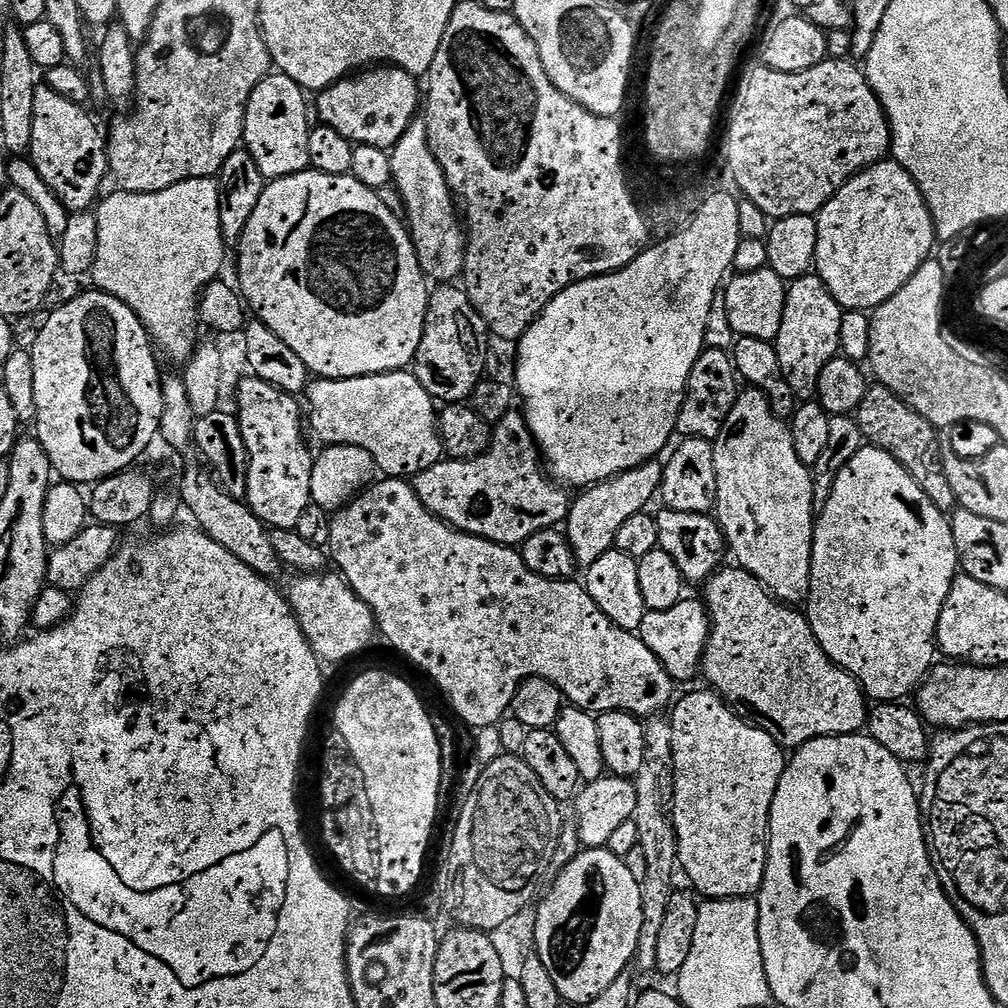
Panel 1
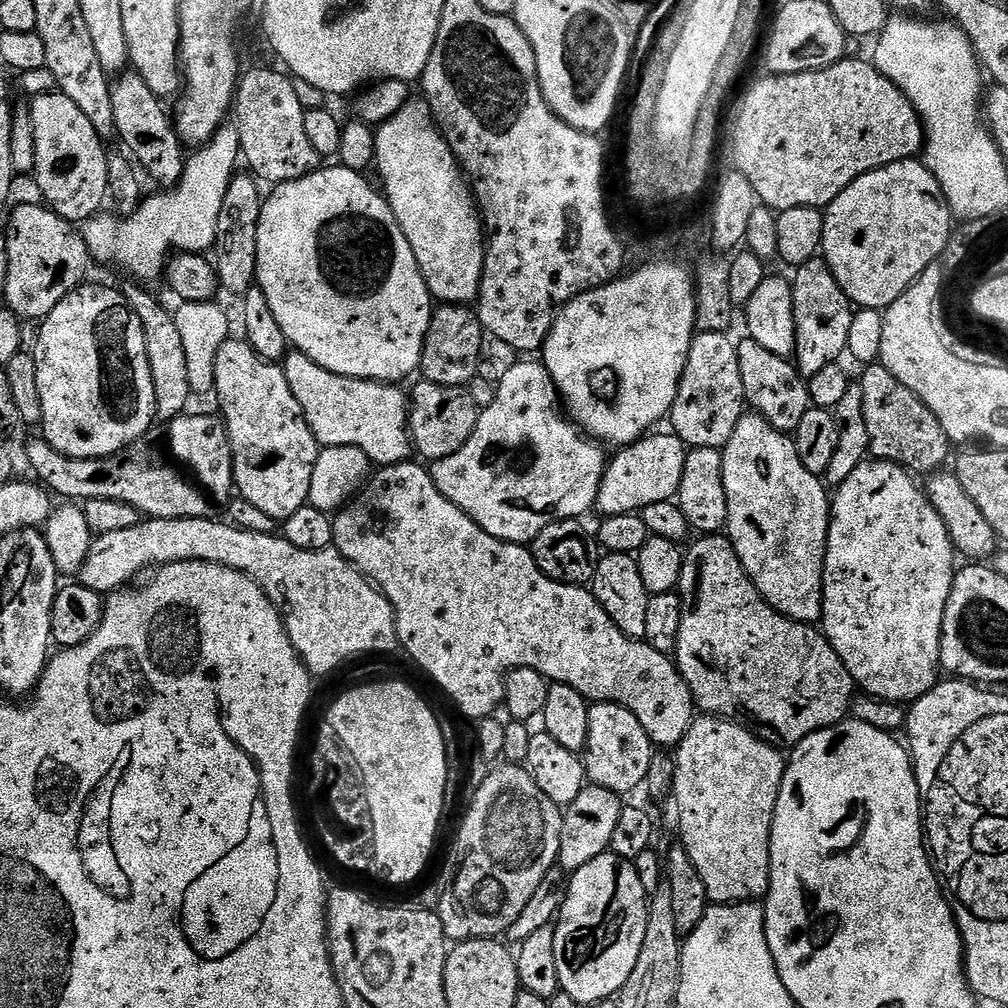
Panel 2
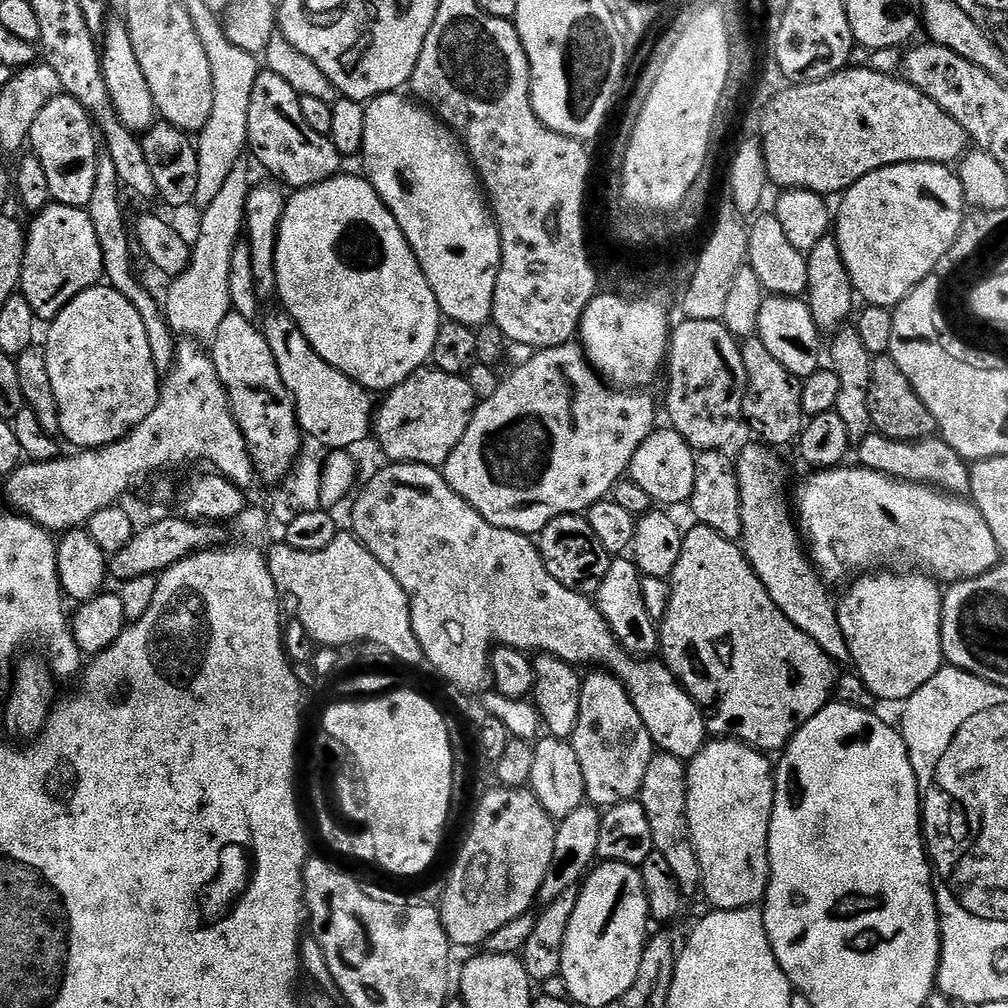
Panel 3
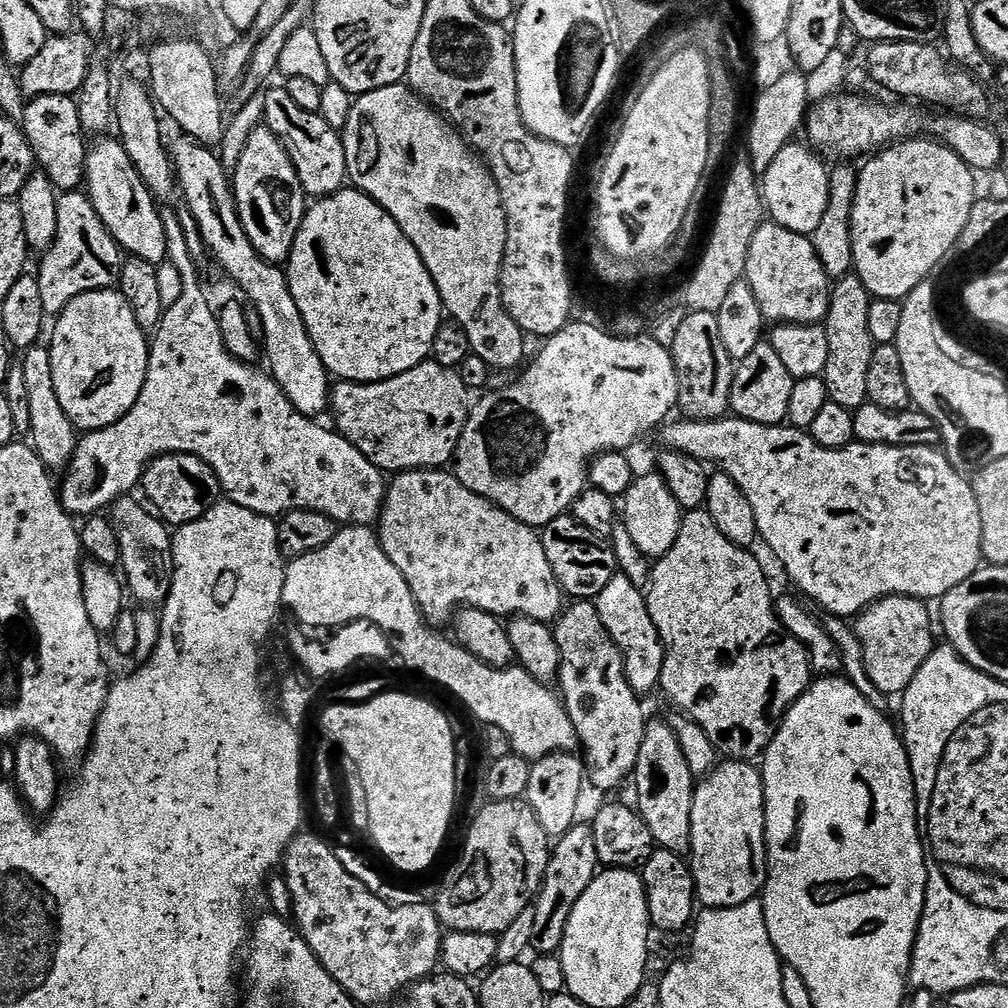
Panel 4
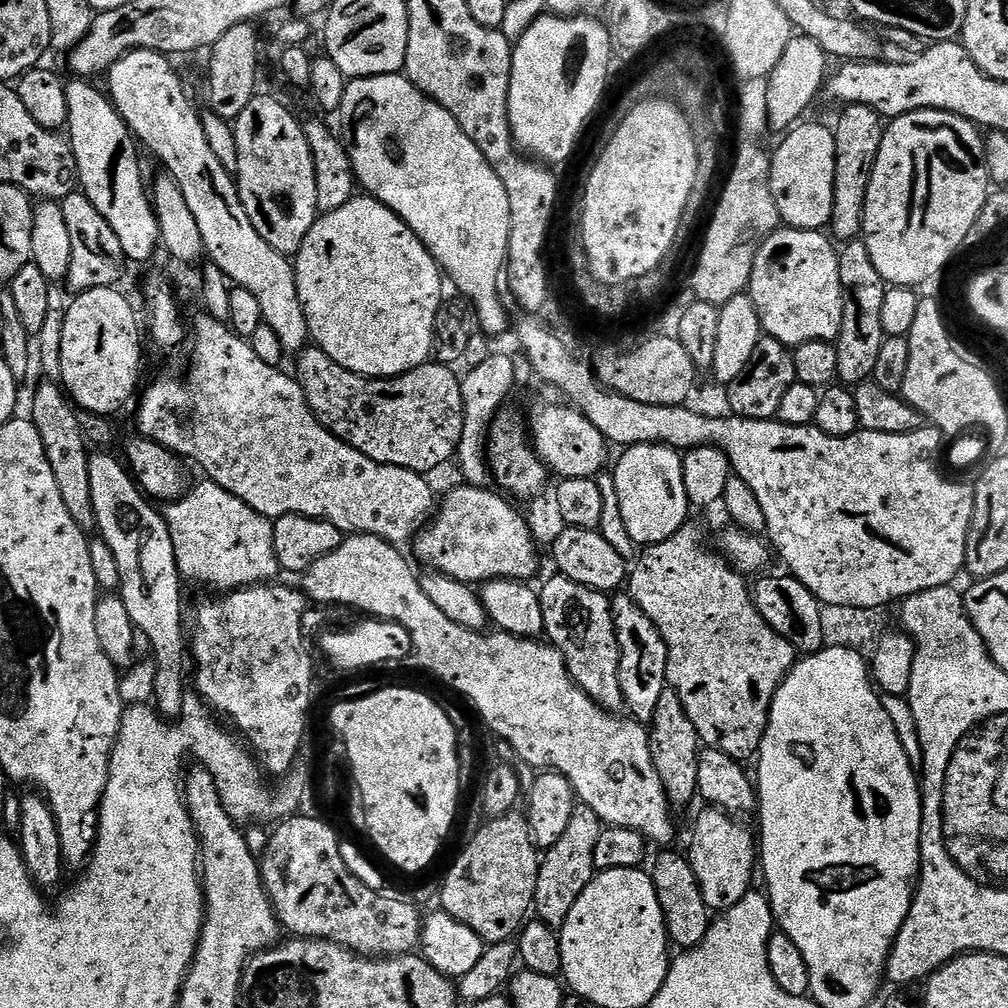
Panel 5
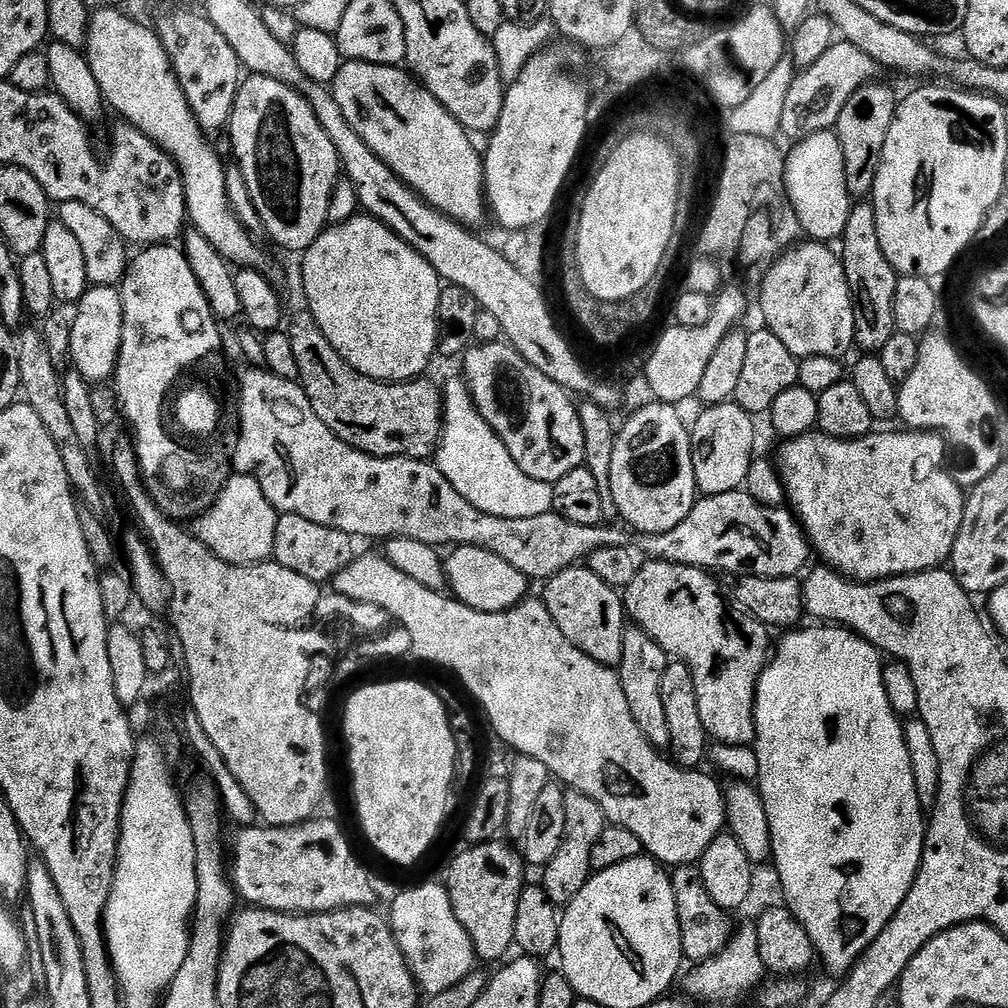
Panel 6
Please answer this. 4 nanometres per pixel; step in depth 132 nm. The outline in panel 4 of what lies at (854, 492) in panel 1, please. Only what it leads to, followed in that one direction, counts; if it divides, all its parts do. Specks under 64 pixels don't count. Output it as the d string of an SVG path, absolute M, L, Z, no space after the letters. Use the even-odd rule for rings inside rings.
M888 596L884 600L878 600L870 607L864 609L859 616L855 617L854 627L856 637L862 642L862 654L866 654L866 674L870 674L870 679L877 686L878 690L882 691L889 698L895 697L897 694L903 694L910 686L910 682L914 682L914 674L918 674L918 670L928 661L928 656L933 650L934 641L932 641L932 620L934 624L934 616L928 613L929 605L923 600L915 600L912 596Z

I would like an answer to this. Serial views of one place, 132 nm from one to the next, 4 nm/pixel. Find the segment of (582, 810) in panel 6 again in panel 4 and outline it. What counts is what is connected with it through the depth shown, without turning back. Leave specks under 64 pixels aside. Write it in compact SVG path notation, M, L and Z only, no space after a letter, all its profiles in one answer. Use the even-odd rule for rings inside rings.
M577 822L566 834L555 841L548 857L548 869L544 882L534 901L534 938L532 948L540 954L559 953L562 938L566 934L566 922L578 906L578 898L586 894L586 886L596 877L601 867L598 850L594 846L594 830L591 823Z

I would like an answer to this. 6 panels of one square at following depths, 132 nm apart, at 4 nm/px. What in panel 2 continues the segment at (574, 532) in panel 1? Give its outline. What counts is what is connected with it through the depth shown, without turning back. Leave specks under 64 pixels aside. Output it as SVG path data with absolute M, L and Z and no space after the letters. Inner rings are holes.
M649 434L642 440L623 445L617 451L620 453L613 460L611 457L607 461L594 505L595 511L600 511L601 517L643 513L646 506L672 500L677 495L688 456L686 446L674 434L656 435Z

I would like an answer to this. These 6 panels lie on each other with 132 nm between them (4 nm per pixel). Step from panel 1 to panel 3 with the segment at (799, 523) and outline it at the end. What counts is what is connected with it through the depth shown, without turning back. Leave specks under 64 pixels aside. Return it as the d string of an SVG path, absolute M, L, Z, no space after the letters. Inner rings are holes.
M755 442L735 457L737 486L740 491L740 518L742 530L739 539L742 541L744 557L750 562L754 574L766 586L766 594L774 598L774 606L798 626L826 654L832 657L837 665L847 665L850 661L850 650L846 638L842 638L842 626L838 626L834 600L828 597L829 585L820 577L813 564L811 555L802 543L802 533L794 519L794 508L788 505L784 497L784 468L775 456L771 447Z

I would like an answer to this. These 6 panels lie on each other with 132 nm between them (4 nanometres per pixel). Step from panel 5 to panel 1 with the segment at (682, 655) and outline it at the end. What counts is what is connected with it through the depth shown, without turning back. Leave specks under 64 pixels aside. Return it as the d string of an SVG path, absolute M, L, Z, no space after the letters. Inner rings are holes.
M739 566L721 567L720 571L707 581L708 588L702 593L703 599L706 601L706 607L712 622L712 633L708 636L708 647L704 649L704 663L702 665L703 679L708 679L713 689L718 693L721 700L725 704L731 706L737 713L743 714L750 718L751 723L756 727L766 730L766 734L770 734L785 750L795 750L800 748L806 742L817 740L823 736L854 736L865 731L870 715L870 704L864 695L864 690L860 683L850 675L844 668L840 668L833 662L822 650L822 646L818 642L818 638L814 638L814 630L808 625L808 617L803 611L797 610L795 607L789 606L776 599L771 592L765 588L764 583L758 578L754 578L754 574L750 574L746 569Z

